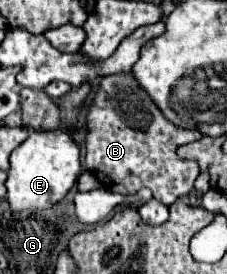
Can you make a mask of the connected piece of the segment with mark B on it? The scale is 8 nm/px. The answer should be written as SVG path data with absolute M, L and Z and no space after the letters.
M131 73L107 75L99 83L93 105L87 115L87 169L95 173L99 183L119 195L137 195L139 189L151 189L153 197L165 205L193 191L199 175L197 161L185 161L175 155L179 145L197 141L201 131L171 125L147 93L137 85Z

